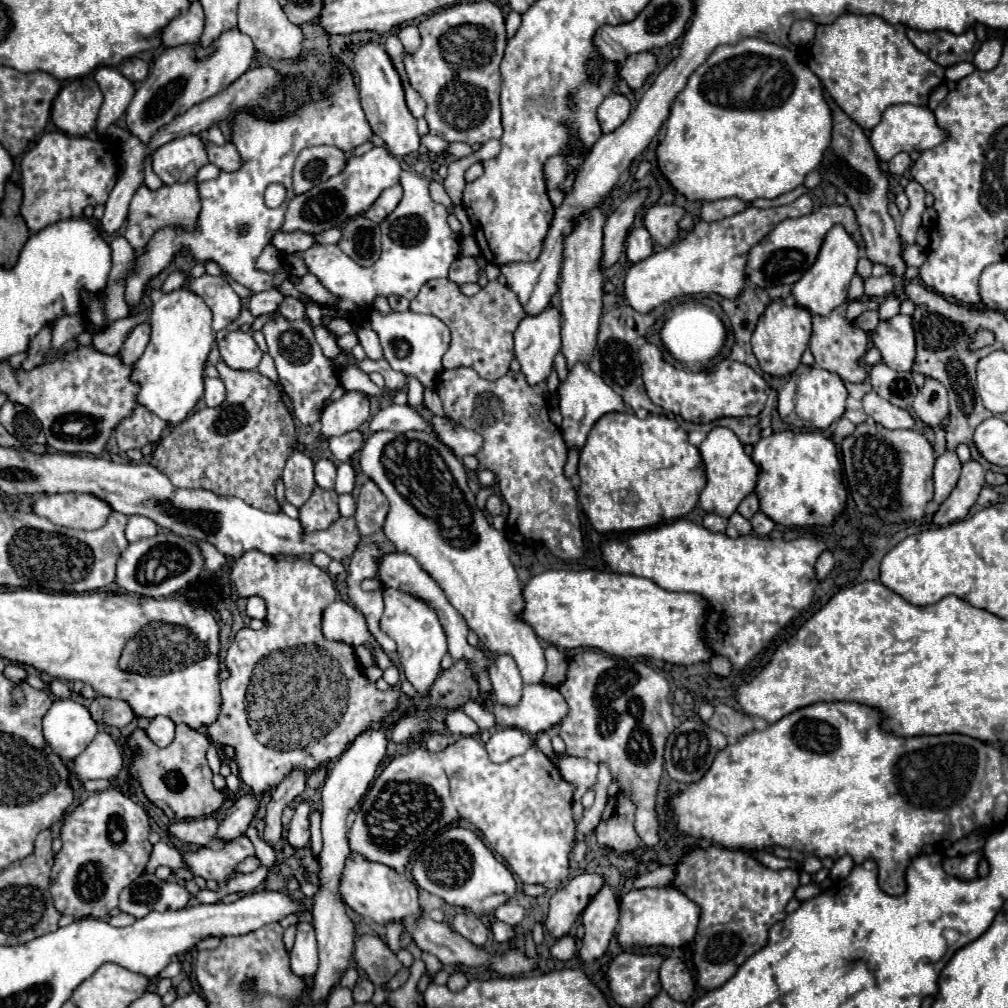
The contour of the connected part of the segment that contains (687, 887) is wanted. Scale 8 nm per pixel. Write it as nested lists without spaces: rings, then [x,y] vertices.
[[[698,846],[678,860],[672,886],[702,910],[694,936],[696,982],[702,990],[716,990],[736,974],[748,956],[766,946],[768,930],[786,918],[786,904],[800,882],[796,870],[770,870],[742,850]]]

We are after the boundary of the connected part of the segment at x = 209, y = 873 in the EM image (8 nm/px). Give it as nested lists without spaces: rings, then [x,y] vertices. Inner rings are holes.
[[[240,836],[228,842],[222,850],[198,848],[194,852],[184,852],[182,860],[192,874],[202,876],[204,880],[216,880],[218,884],[224,884],[226,880],[236,876],[236,864],[252,854],[252,842],[246,836]]]

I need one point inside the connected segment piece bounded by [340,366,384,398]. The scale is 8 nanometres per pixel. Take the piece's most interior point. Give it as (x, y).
(352, 379)

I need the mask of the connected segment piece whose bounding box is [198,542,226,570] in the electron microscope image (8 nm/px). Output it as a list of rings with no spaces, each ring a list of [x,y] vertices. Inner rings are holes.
[[[198,542],[198,544],[202,548],[202,556],[206,560],[206,568],[208,570],[218,570],[226,562],[226,558],[212,544],[208,544],[208,542]]]

